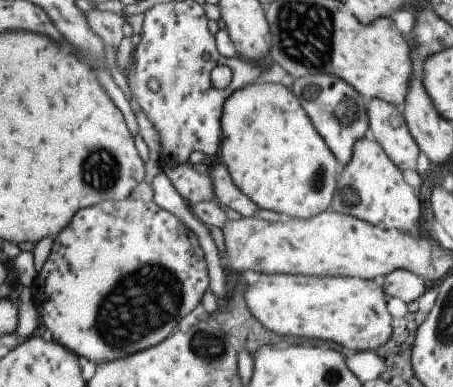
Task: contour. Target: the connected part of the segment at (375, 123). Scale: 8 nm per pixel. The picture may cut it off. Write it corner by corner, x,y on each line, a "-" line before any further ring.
371,98
365,104
367,116
367,132
370,138
376,141
386,156
396,165
400,171
405,168
415,170
416,156
418,156
419,148
416,146
415,140
410,136
407,126
405,125
403,114
399,112
393,104
380,100
379,98

